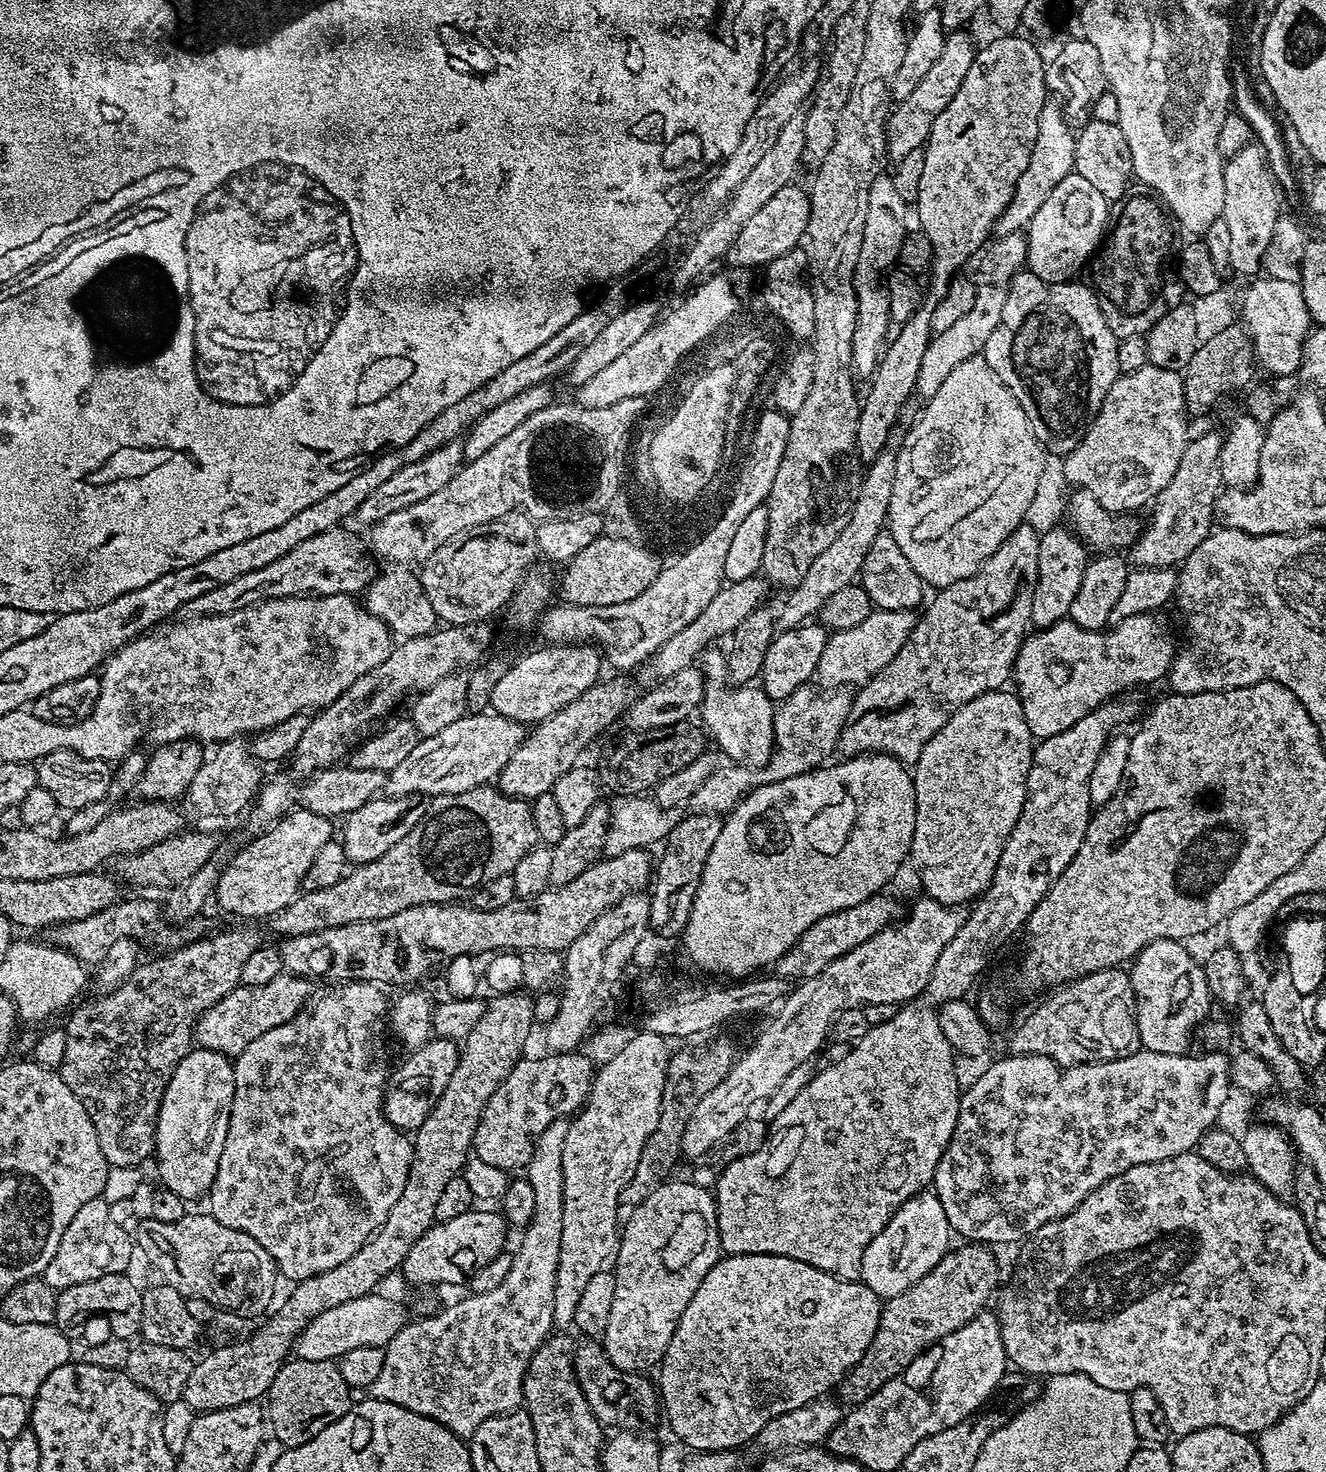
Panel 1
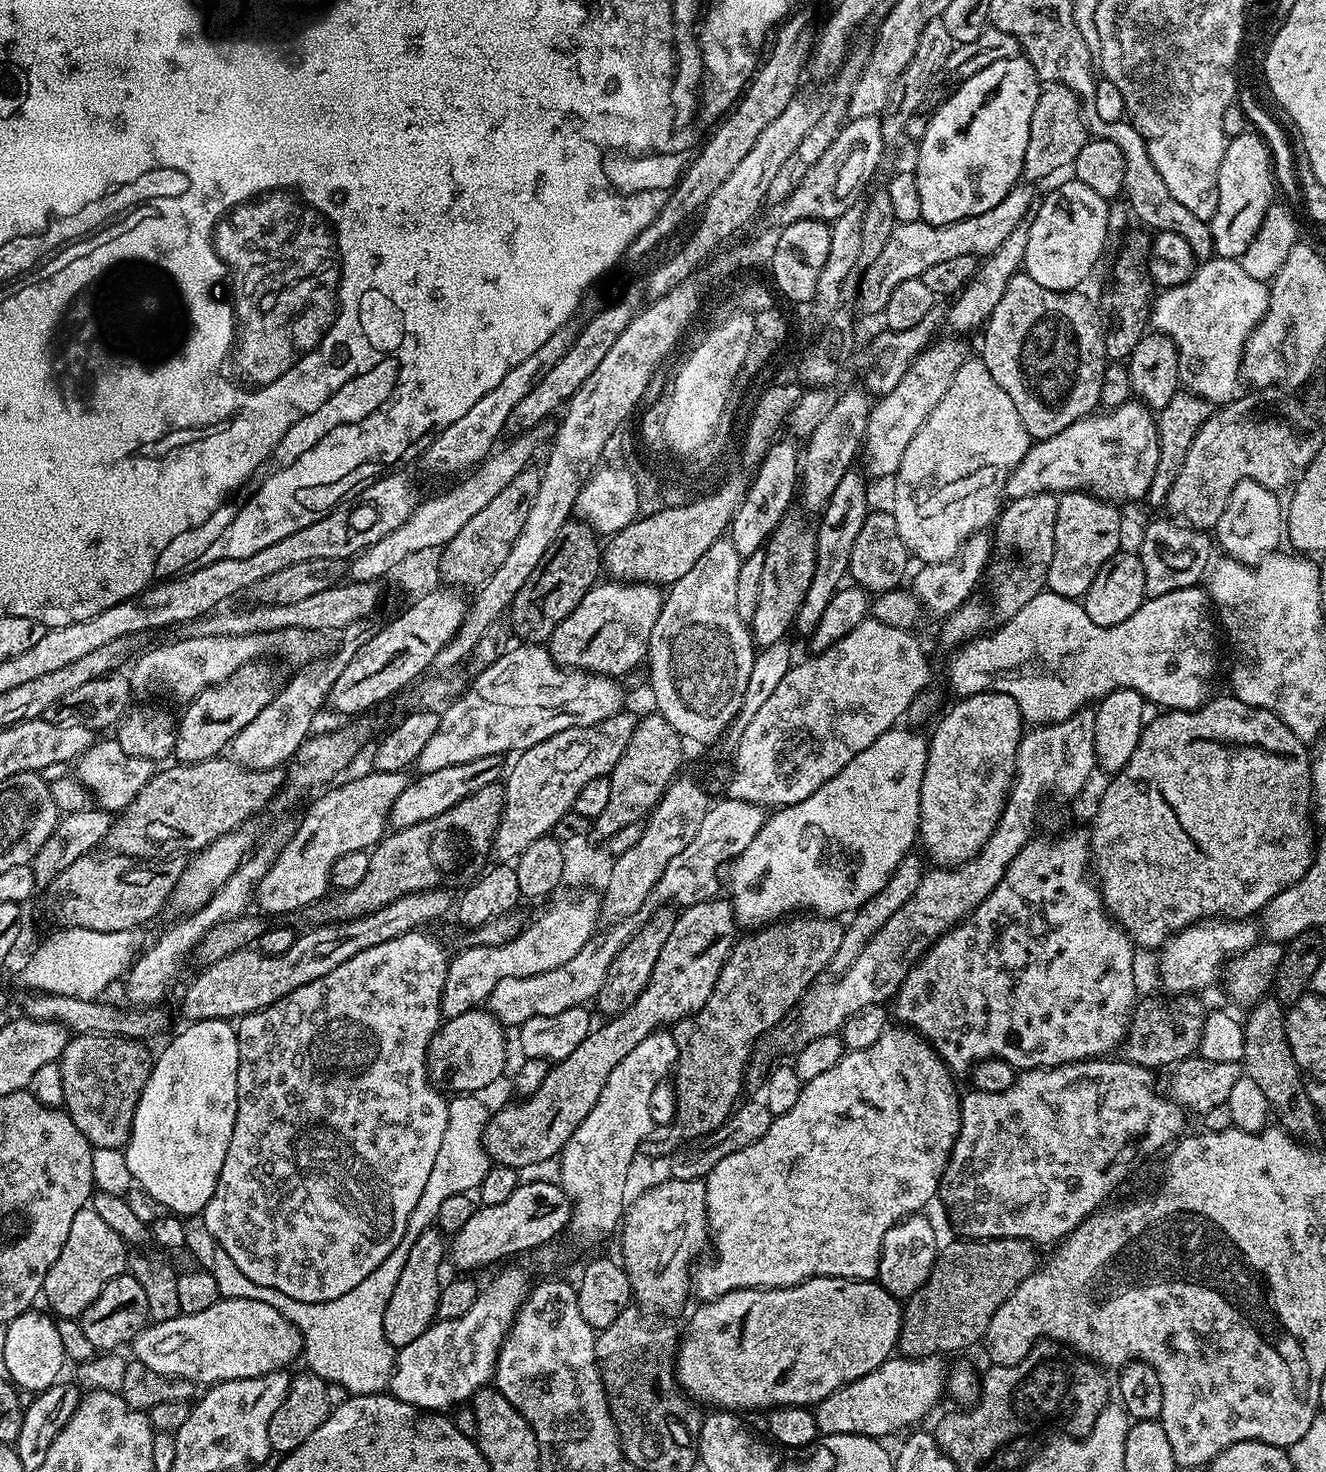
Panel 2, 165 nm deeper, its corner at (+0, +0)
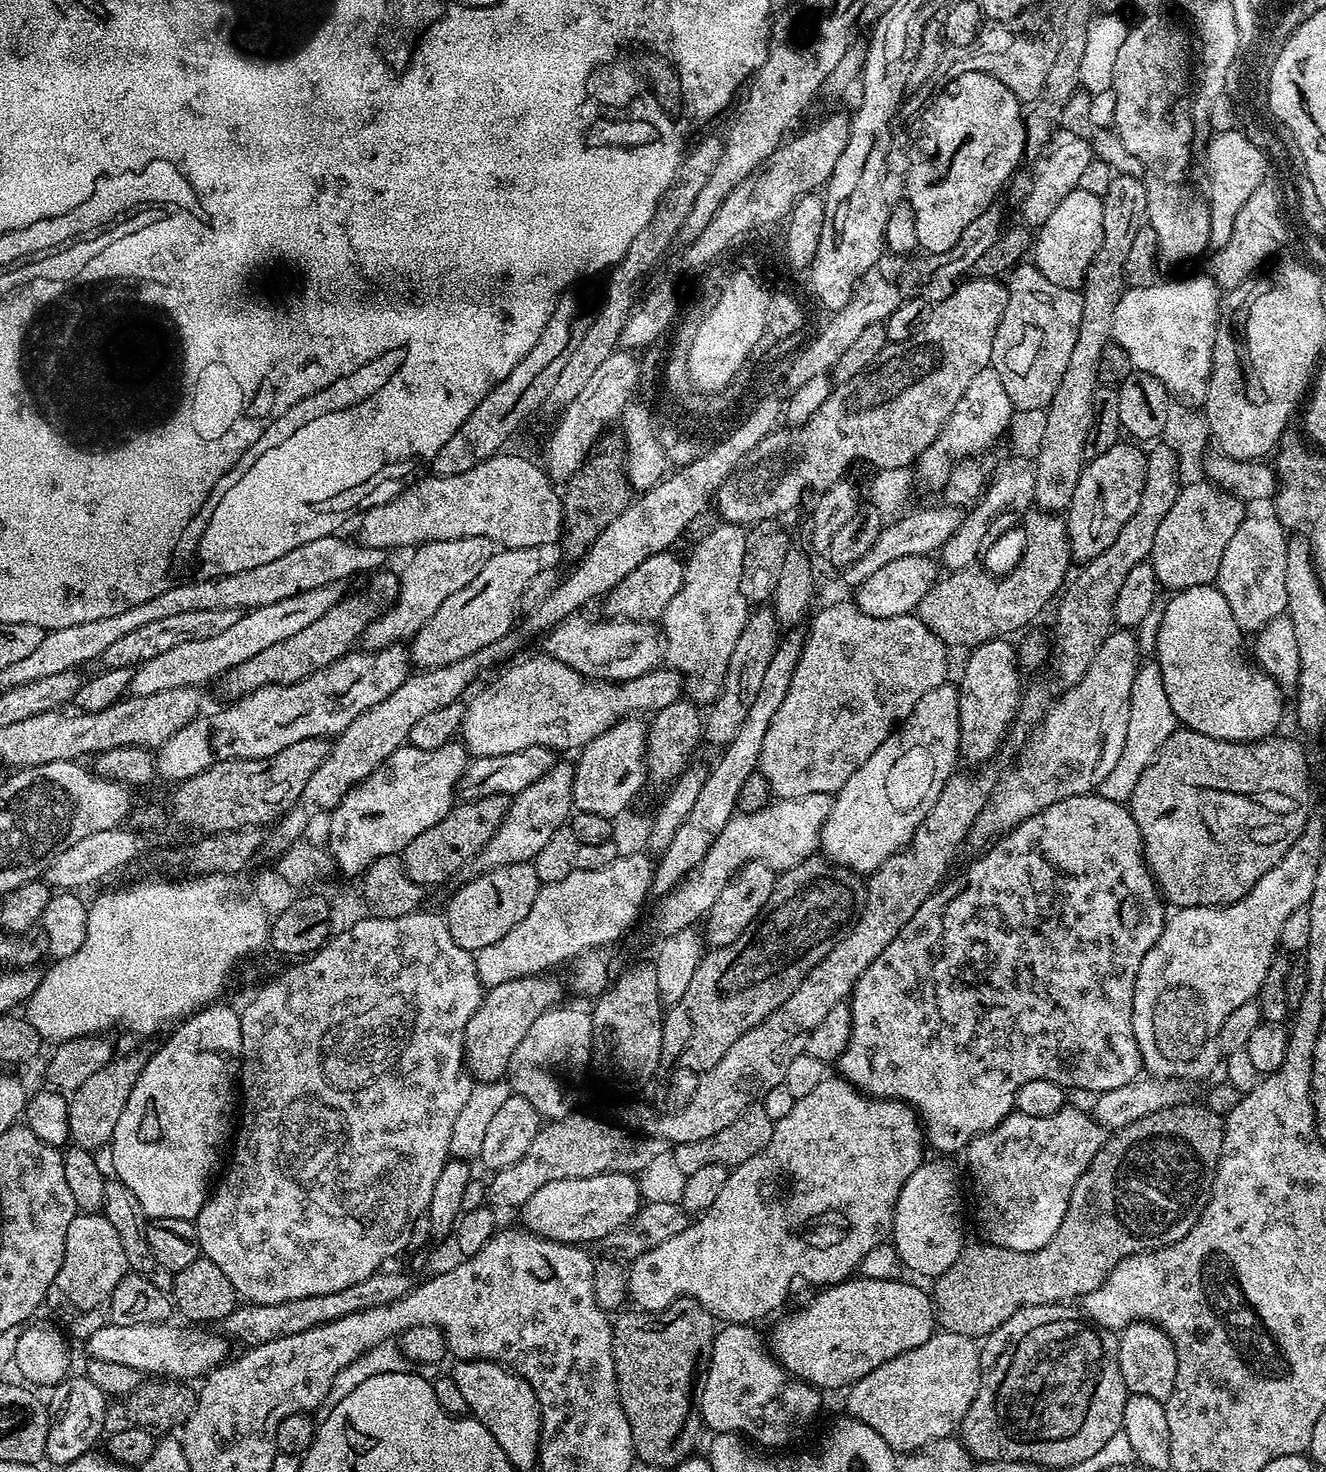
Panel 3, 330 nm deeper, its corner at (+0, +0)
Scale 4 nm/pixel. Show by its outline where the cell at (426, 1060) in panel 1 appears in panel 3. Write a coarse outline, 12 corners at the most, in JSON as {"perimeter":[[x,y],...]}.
{"perimeter":[[543,974],[485,991],[464,1063],[499,1081],[530,1026],[563,1001]]}

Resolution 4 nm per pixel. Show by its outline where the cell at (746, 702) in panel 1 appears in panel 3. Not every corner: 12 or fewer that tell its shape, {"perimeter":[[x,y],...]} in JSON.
{"perimeter":[[720,522],[686,556],[663,659],[711,705],[750,615],[748,533]]}

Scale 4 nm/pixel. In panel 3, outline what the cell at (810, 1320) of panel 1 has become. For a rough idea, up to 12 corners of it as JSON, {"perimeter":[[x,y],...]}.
{"perimeter":[[904,1278],[821,1287],[773,1326],[789,1376],[844,1390],[938,1328]]}

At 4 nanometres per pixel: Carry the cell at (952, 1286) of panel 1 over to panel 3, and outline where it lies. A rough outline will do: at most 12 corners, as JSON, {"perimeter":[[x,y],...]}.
{"perimeter":[[1225,1117],[1113,1131],[1038,1250],[969,1243],[930,1295],[983,1338],[1198,1222]]}

